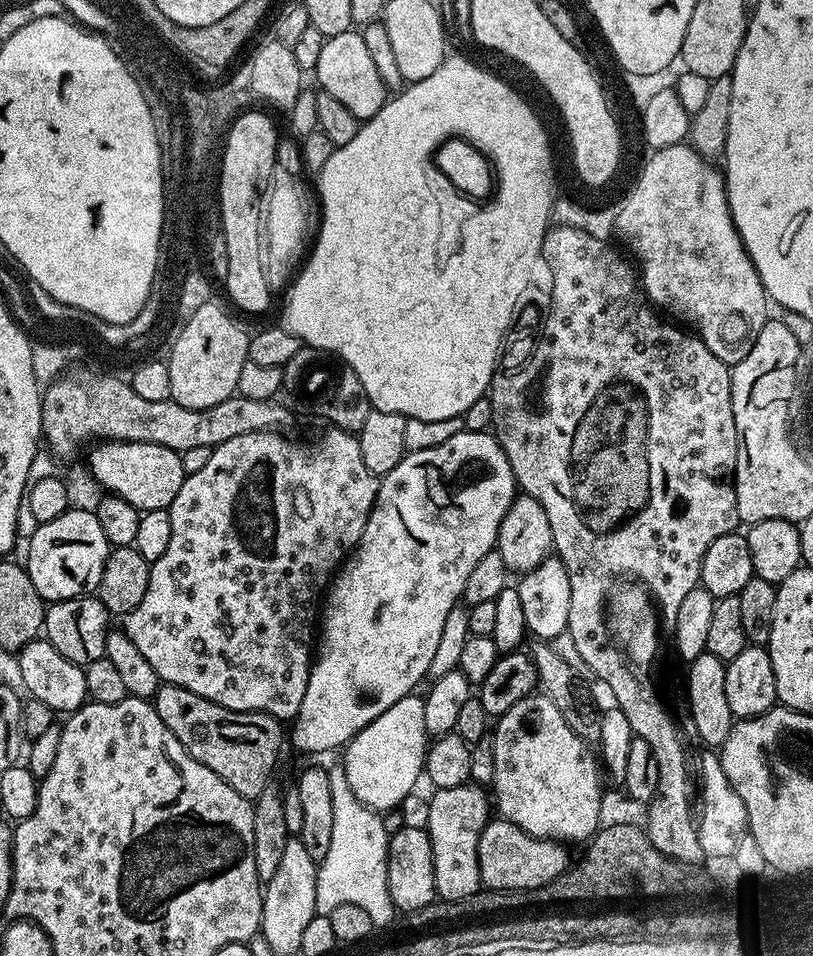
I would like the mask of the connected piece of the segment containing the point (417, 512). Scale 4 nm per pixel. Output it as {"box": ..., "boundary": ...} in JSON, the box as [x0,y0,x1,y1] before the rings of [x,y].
{"box":[290,430,517,752],"boundary":[[[465,430],[430,450],[407,453],[382,477],[359,545],[333,575],[323,597],[318,651],[306,682],[306,698],[290,724],[290,744],[300,752],[343,749],[368,723],[411,693],[420,676],[428,676],[446,614],[461,599],[468,572],[493,547],[502,518],[517,495],[510,458],[491,431]]]}

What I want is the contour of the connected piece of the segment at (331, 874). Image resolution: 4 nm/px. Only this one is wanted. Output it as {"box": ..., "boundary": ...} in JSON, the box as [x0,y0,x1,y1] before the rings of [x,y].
{"box":[316,767,397,929],"boundary":[[[343,767],[328,768],[330,778],[330,795],[334,797],[334,830],[330,833],[330,850],[326,850],[326,858],[319,861],[316,870],[316,910],[317,913],[327,914],[334,910],[334,906],[353,904],[362,906],[366,914],[370,914],[370,922],[377,929],[384,928],[391,922],[397,910],[392,904],[390,890],[386,882],[386,858],[388,857],[389,829],[384,829],[385,818],[379,811],[368,808],[351,792],[344,777]]]}

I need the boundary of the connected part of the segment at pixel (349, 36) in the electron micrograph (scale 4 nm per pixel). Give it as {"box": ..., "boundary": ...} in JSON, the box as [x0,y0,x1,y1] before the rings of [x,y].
{"box":[314,30,390,122],"boundary":[[[356,30],[334,34],[325,39],[322,54],[318,54],[314,79],[320,83],[323,92],[338,98],[338,102],[342,102],[342,106],[346,106],[346,110],[350,110],[350,114],[354,114],[361,122],[378,114],[390,96],[374,61],[370,59],[370,53],[366,51],[363,35]]]}

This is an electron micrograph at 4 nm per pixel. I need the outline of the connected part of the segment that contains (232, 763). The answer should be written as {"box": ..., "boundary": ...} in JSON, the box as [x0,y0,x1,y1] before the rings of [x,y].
{"box":[154,683,286,801],"boundary":[[[161,683],[154,703],[158,718],[182,742],[185,750],[202,766],[214,770],[222,782],[226,782],[238,794],[254,801],[270,785],[280,747],[286,744],[286,732],[281,721],[265,712],[239,712],[226,706],[218,706],[182,686]]]}

